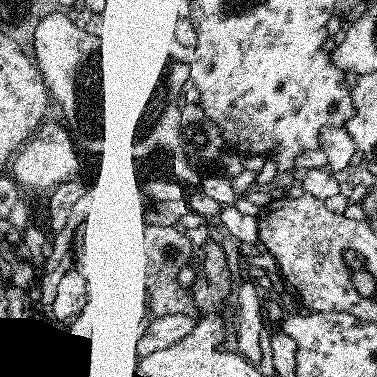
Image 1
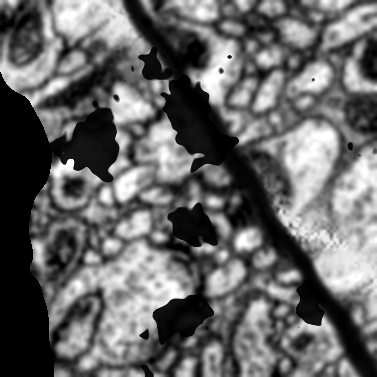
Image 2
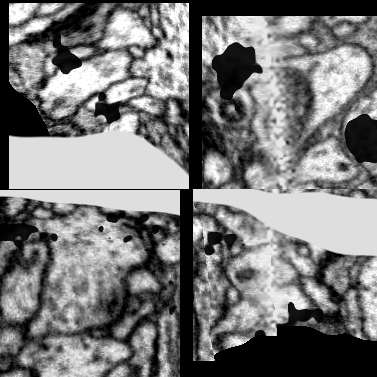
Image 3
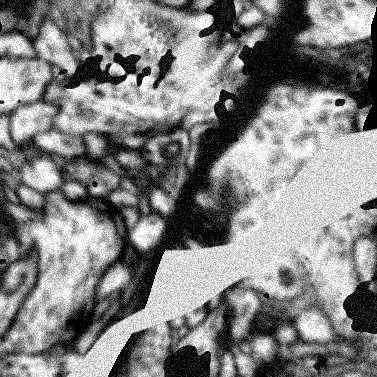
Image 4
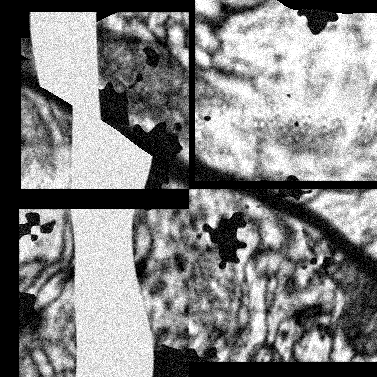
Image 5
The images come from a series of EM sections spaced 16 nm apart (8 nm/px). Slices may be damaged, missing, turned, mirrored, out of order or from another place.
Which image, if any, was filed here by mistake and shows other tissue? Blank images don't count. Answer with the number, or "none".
5

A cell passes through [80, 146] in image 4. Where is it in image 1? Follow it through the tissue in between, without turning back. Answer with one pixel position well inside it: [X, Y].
[310, 160]

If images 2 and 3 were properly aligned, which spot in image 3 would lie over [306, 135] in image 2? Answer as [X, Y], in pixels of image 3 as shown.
[340, 59]

